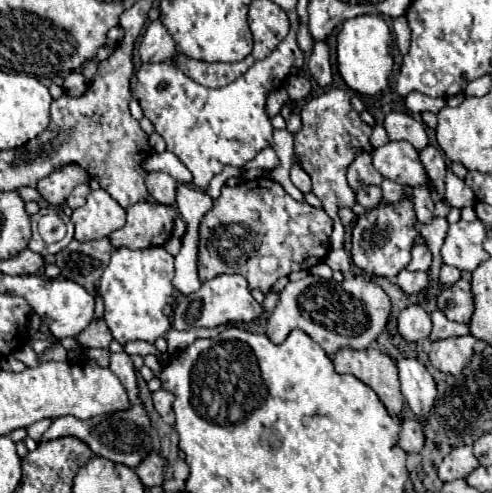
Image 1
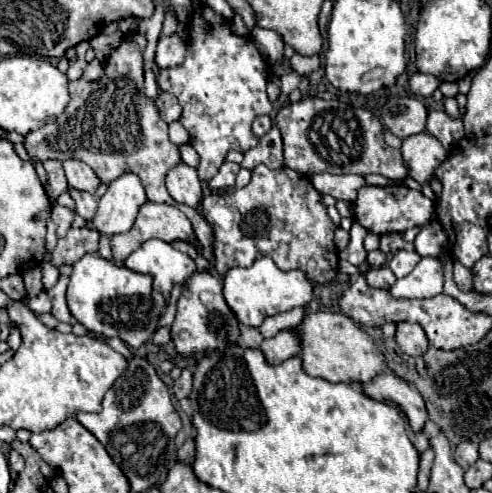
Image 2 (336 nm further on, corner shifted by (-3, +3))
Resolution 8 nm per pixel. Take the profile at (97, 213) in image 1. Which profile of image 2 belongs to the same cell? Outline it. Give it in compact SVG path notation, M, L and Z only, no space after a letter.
M124 173L108 185L108 191L100 199L100 207L92 219L92 225L102 235L126 233L136 219L138 209L146 203L144 187L134 173Z

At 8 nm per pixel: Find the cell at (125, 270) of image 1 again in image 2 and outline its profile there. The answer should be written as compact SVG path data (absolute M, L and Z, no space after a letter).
M150 239L124 259L124 267L136 273L152 275L156 291L160 291L164 299L170 301L172 289L194 273L196 263L186 253L174 249L170 243Z

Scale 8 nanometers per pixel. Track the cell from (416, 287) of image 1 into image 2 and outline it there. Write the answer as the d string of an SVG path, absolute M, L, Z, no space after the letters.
M398 251L398 253L390 259L388 267L390 267L392 273L400 279L400 277L406 277L406 275L416 267L418 261L420 261L420 255L416 255L416 251Z

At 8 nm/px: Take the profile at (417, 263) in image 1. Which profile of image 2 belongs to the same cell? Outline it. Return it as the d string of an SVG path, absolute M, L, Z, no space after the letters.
M430 223L422 227L420 233L416 235L414 247L420 257L438 257L446 251L446 237L442 229L436 227L436 223Z

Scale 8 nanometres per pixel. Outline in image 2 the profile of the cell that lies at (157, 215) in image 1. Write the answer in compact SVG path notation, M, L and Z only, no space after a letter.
M144 203L138 211L136 223L128 233L112 237L112 255L114 261L122 263L134 249L138 249L148 239L162 239L162 241L188 241L194 237L192 225L186 215L164 203Z

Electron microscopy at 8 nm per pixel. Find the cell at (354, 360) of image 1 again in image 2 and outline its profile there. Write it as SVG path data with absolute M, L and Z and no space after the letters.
M340 311L306 315L298 325L298 333L302 339L304 371L312 377L322 377L330 383L368 383L386 369L384 355L374 339Z

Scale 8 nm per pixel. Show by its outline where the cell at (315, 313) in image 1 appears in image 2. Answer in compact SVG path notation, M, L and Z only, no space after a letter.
M284 329L276 337L264 339L260 349L262 349L266 361L276 365L276 363L282 363L288 357L300 355L302 343L300 343L300 335L298 335L296 329Z

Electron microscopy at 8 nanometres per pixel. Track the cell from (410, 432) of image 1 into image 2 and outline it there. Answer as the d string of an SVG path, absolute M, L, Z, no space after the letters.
M382 373L382 375L374 377L370 383L364 383L364 393L372 399L394 401L408 417L410 429L414 433L420 433L424 429L424 423L428 421L428 411L426 411L424 399L406 381L394 377L392 373Z

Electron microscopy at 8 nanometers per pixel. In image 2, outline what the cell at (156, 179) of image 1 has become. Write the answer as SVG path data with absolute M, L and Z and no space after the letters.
M178 163L168 171L166 189L174 201L190 207L196 207L202 199L202 183L198 183L196 169L188 167L186 163Z

